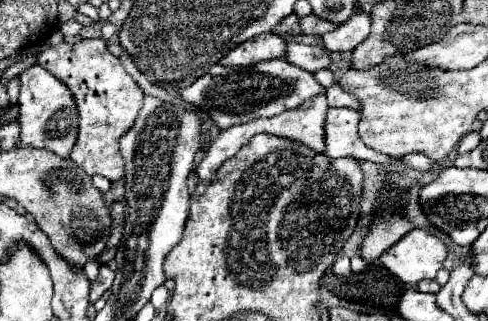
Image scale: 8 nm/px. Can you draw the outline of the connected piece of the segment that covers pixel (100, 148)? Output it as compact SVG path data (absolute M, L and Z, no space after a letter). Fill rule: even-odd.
M83 39L79 43L41 43L35 55L37 63L55 73L73 93L79 109L79 137L71 151L71 161L87 175L103 175L109 181L123 177L123 159L119 153L119 137L125 135L143 107L143 91L127 75L121 61L111 55L103 39Z

